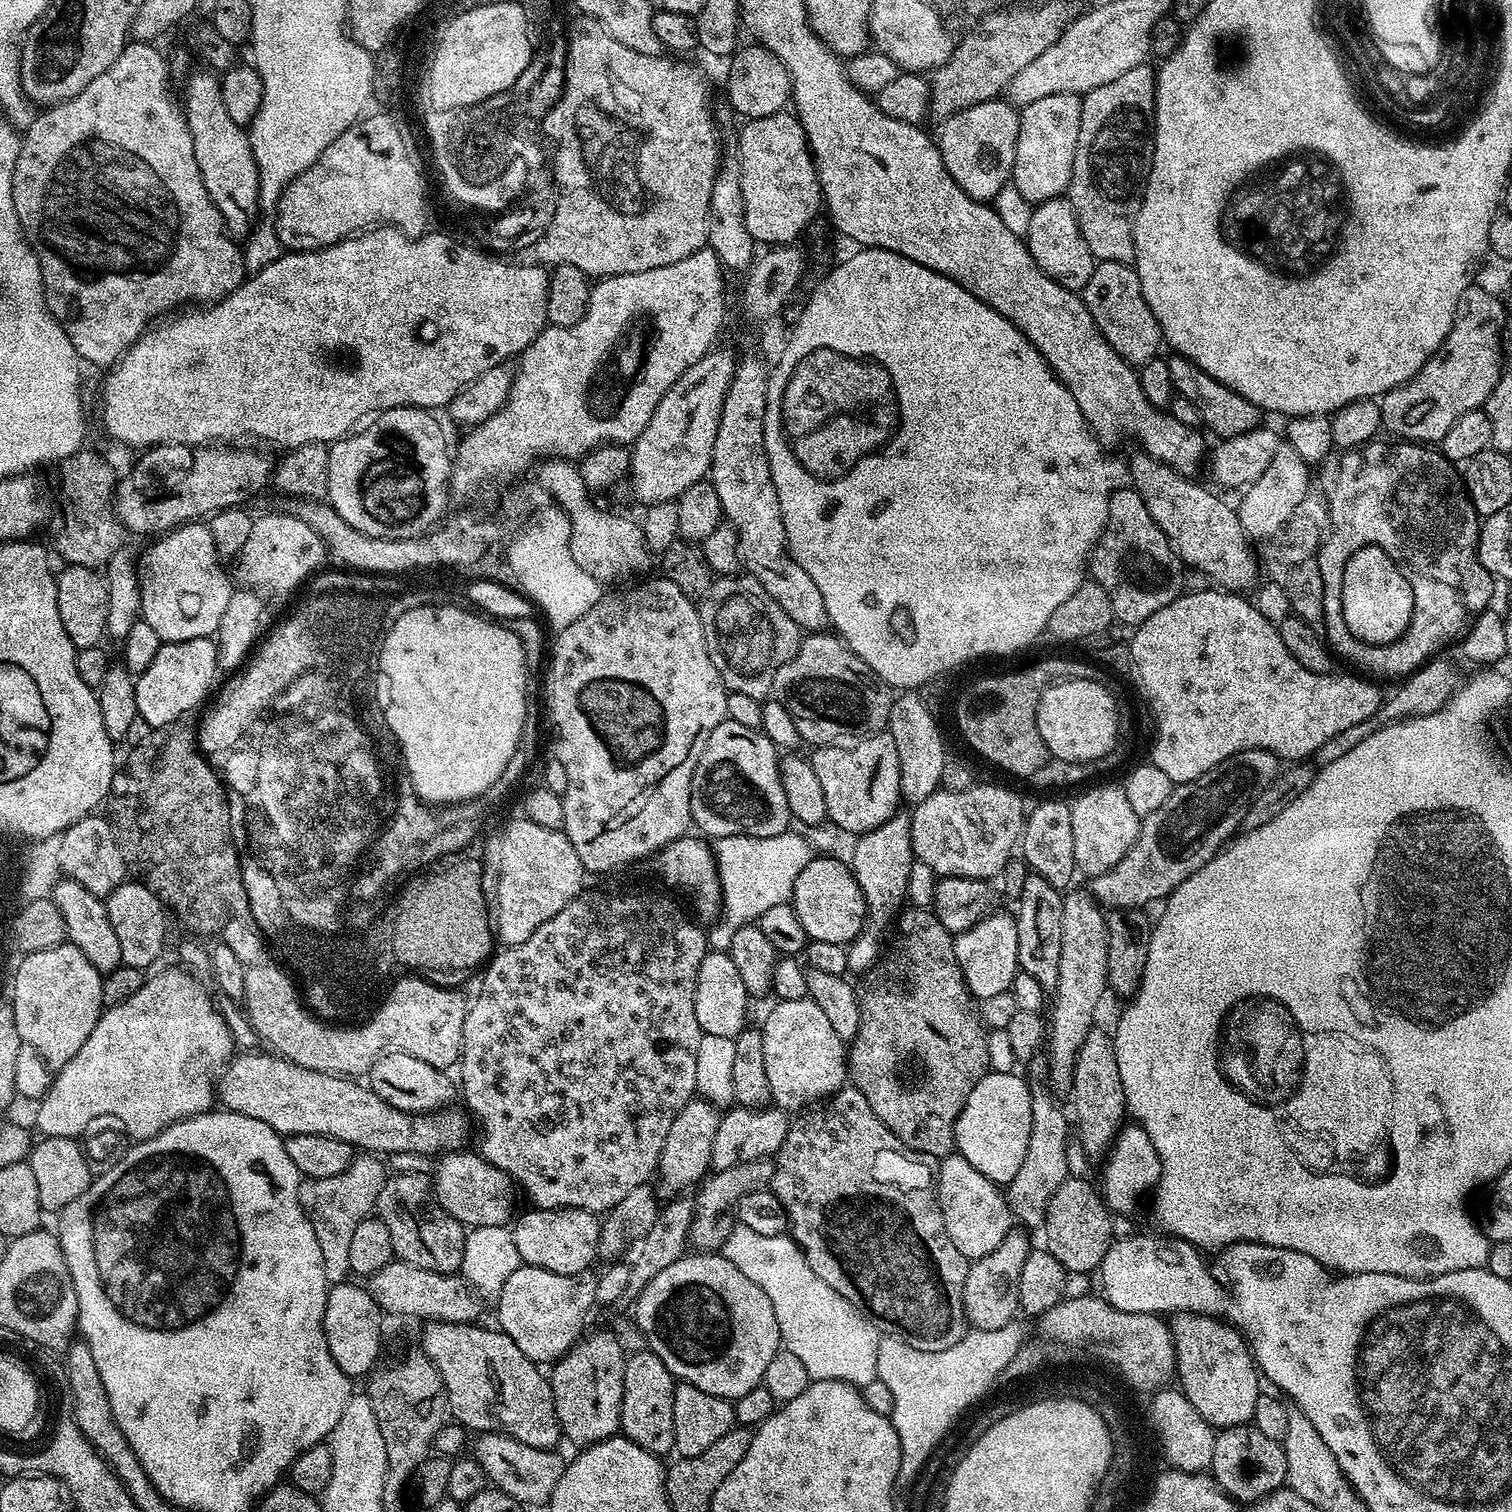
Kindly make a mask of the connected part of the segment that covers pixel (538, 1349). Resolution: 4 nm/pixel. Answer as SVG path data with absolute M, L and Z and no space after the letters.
M521 1264L514 1270L496 1297L498 1308L496 1316L499 1329L511 1336L516 1345L526 1356L537 1364L553 1363L559 1360L572 1348L585 1331L584 1324L591 1308L595 1307L597 1294L597 1273L593 1269L580 1272L578 1275L560 1275L541 1267Z

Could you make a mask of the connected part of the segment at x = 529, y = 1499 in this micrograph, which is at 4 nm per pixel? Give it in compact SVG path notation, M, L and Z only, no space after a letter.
M481 1432L475 1439L476 1445L473 1446L471 1455L488 1475L491 1487L510 1494L510 1498L514 1498L522 1506L547 1505L554 1494L554 1486L558 1486L558 1478L562 1478L564 1473L566 1460L559 1456L559 1451L526 1446L500 1432Z

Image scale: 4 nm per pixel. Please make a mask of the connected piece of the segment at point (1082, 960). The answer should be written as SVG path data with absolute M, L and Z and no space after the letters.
M1072 891L1063 893L1062 962L1058 962L1058 982L1054 989L1056 1005L1052 1008L1052 1020L1050 1016L1050 1029L1046 1038L1047 1079L1057 1093L1067 1093L1071 1089L1076 1051L1094 1026L1095 1020L1092 1019L1100 1008L1100 999L1104 992L1109 991L1105 909L1097 904L1091 891Z

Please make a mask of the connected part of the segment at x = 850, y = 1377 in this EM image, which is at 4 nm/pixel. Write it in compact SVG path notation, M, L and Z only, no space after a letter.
M736 1222L728 1228L722 1255L734 1262L734 1266L738 1266L738 1270L742 1270L742 1274L754 1282L754 1286L762 1286L762 1290L766 1290L766 1298L770 1298L770 1306L774 1306L774 1318L778 1318L781 1345L804 1363L809 1381L841 1380L863 1390L868 1383L877 1380L875 1367L882 1334L865 1316L857 1312L854 1305L846 1302L842 1294L830 1290L830 1286L826 1286L826 1282L822 1282L822 1278L810 1270L804 1251L797 1246L791 1235L770 1238L767 1234L758 1234L755 1230L750 1230L750 1226Z

